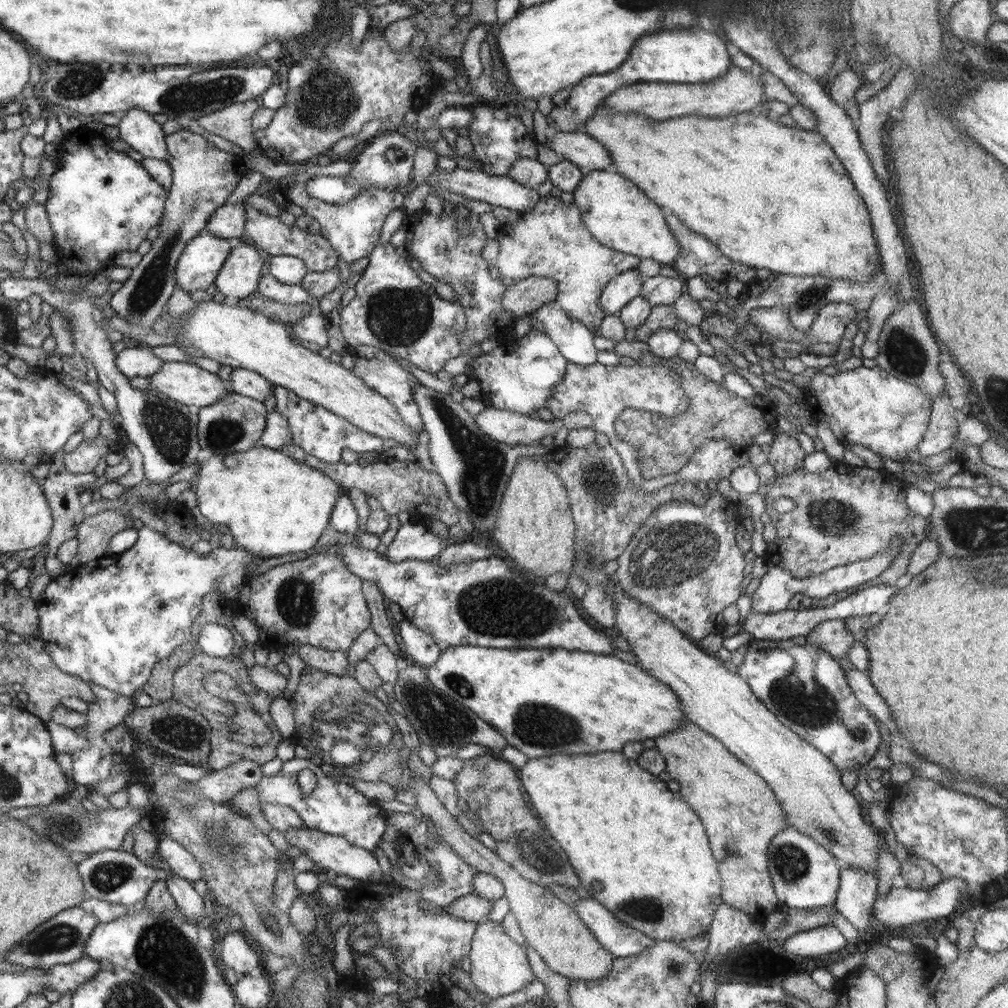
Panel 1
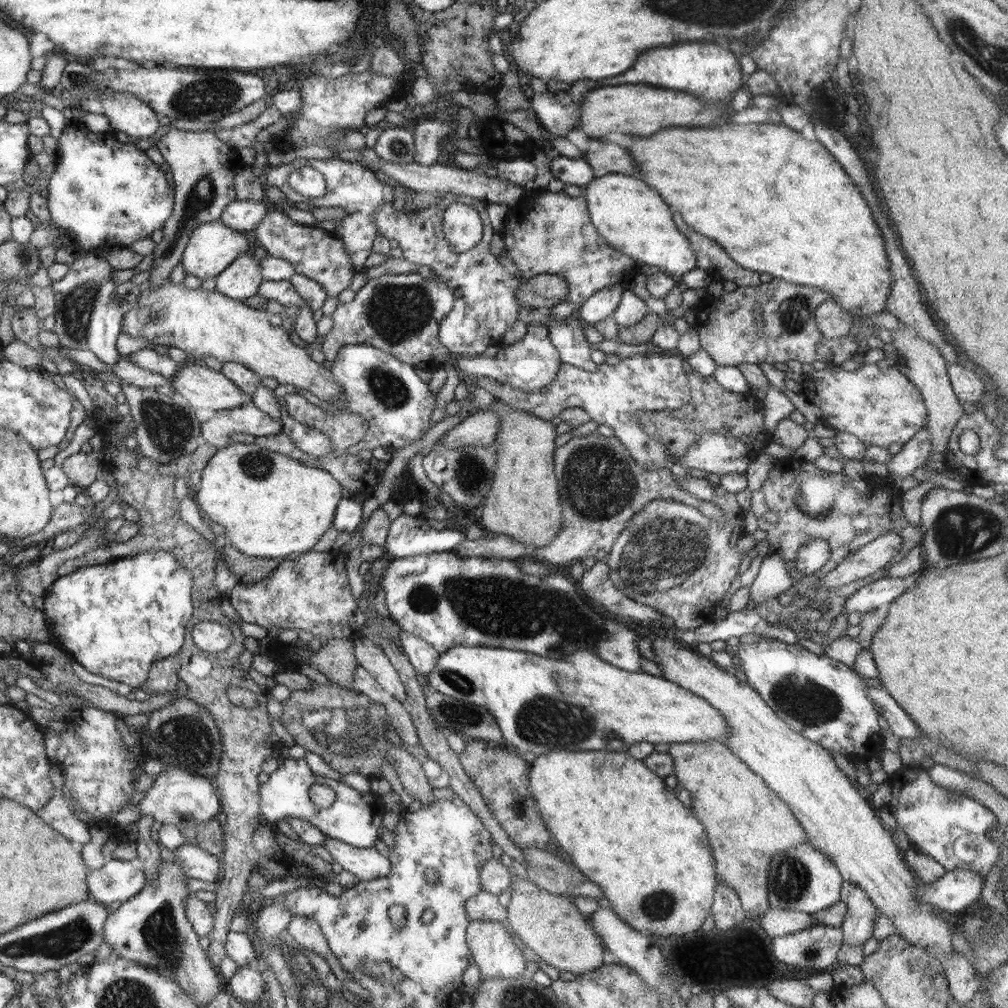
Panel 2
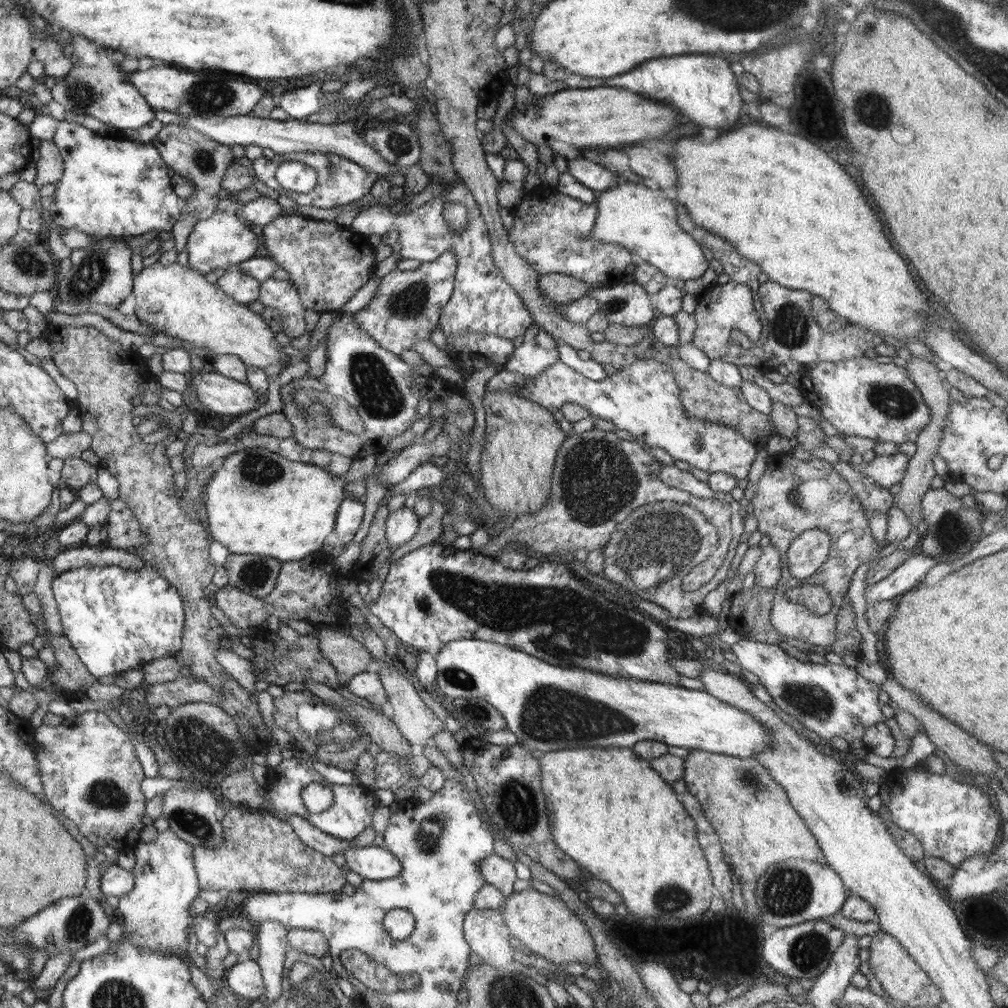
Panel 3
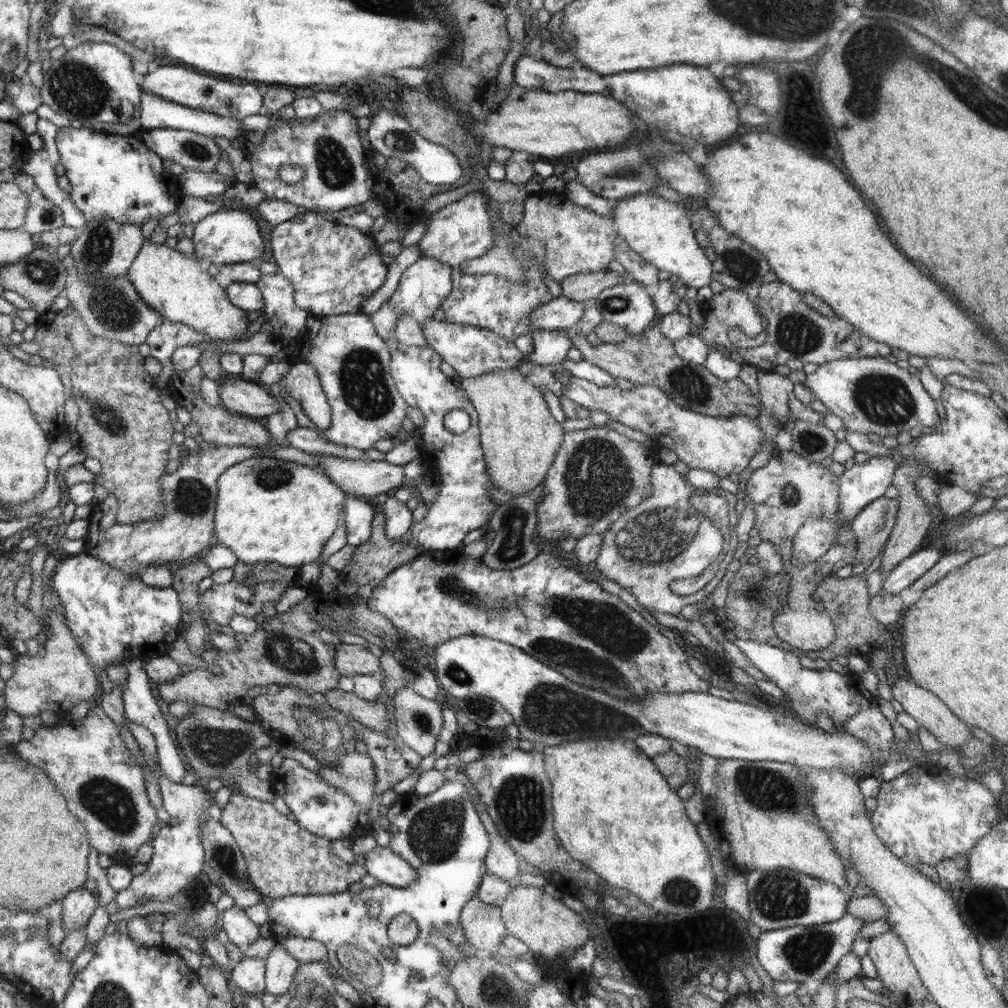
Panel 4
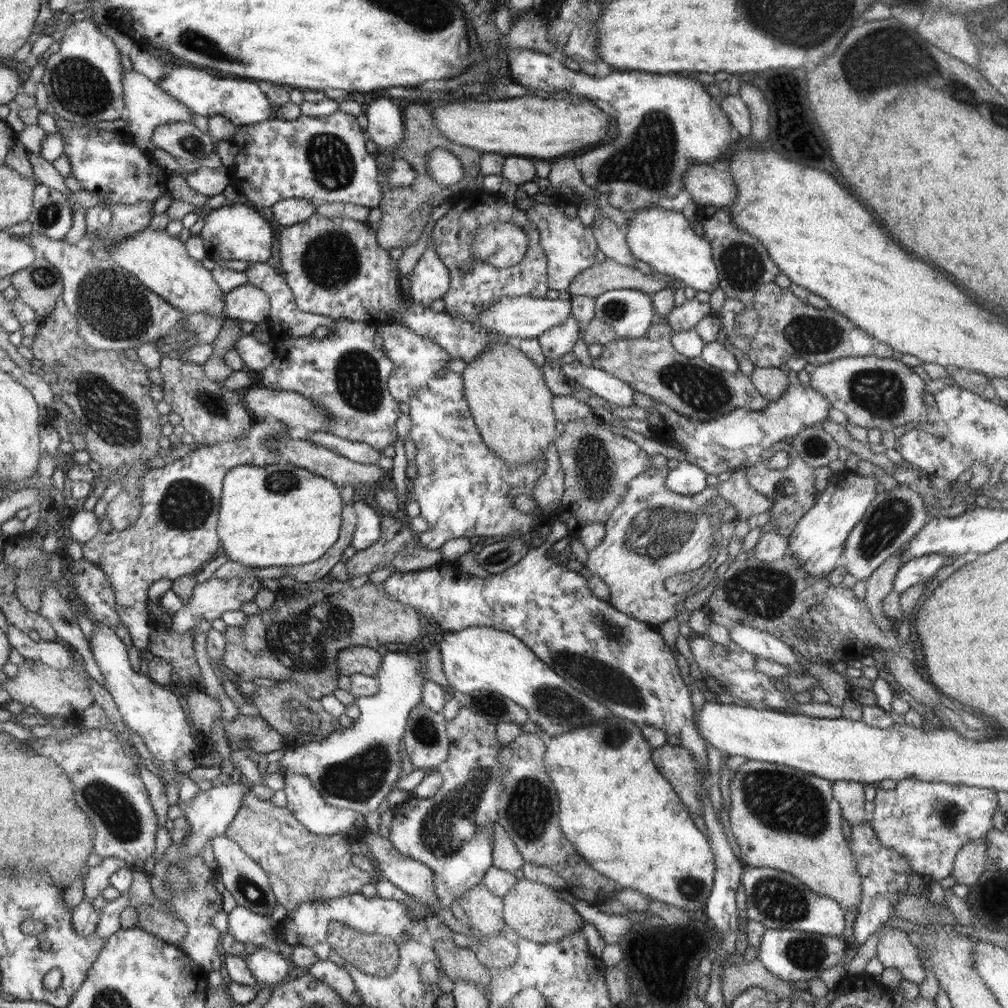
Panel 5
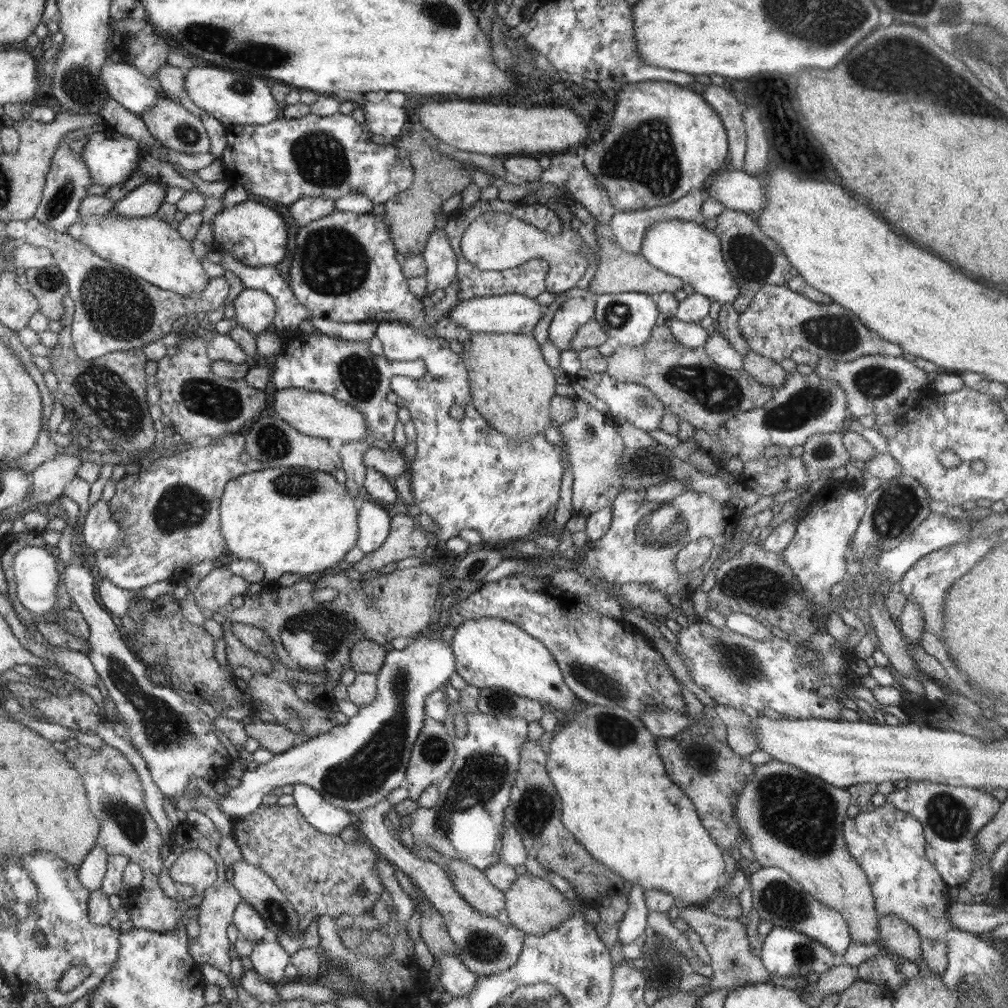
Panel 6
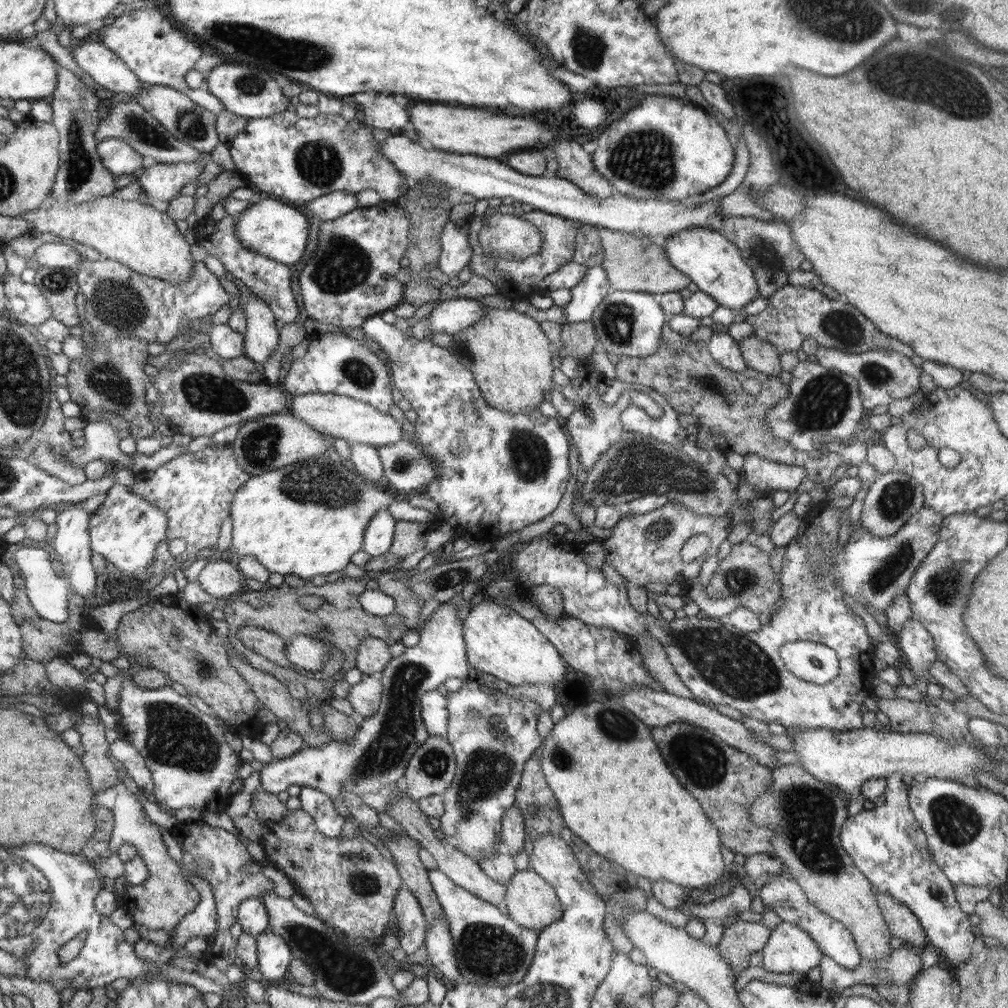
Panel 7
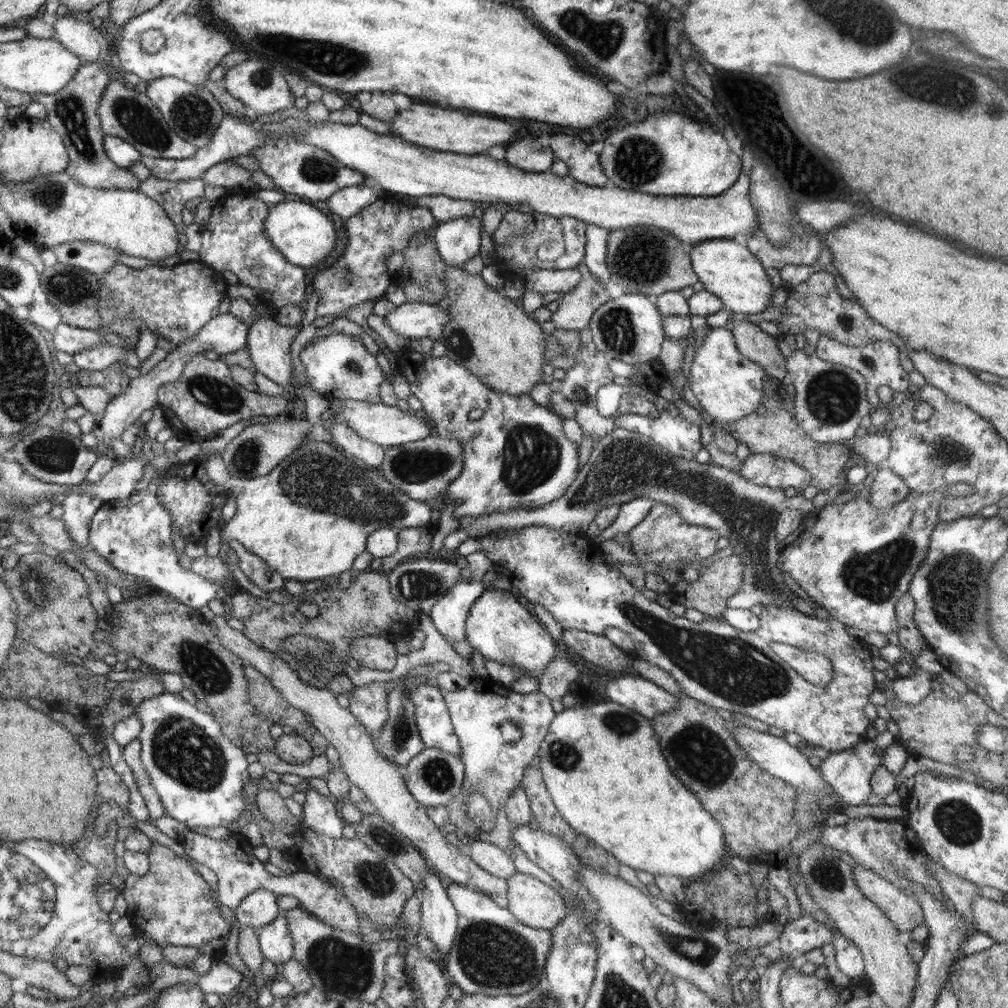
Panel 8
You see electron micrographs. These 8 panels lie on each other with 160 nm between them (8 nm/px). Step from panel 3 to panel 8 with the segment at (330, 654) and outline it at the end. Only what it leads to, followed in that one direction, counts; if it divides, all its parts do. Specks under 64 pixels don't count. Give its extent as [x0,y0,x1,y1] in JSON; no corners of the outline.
[350,636,397,671]

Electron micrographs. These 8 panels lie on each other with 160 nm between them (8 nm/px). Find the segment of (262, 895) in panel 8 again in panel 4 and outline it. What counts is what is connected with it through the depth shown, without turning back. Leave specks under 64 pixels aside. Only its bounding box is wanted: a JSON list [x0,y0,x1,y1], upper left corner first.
[222,904,268,948]

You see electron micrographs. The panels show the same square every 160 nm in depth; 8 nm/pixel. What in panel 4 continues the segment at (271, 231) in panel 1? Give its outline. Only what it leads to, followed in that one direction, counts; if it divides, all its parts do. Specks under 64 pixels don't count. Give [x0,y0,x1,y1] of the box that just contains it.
[270,212,388,316]

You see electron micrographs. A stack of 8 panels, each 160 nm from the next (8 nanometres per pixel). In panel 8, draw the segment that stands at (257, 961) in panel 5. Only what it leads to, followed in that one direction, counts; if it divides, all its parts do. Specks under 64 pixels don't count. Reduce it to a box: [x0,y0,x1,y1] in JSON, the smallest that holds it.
[258,911,293,965]

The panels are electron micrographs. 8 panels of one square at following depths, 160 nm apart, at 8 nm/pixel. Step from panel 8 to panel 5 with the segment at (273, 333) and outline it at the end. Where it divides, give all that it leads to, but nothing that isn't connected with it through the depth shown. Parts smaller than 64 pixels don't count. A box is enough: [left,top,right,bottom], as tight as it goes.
[225,284,271,325]

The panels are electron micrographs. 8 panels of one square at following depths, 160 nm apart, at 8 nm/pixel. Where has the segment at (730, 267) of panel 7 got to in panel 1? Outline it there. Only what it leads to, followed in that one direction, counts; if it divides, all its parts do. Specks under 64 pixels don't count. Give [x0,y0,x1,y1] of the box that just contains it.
[572,171,680,266]

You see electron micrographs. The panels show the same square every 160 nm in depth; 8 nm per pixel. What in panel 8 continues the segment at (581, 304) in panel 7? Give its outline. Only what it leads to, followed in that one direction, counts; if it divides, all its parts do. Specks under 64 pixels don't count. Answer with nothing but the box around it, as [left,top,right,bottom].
[583,224,611,287]

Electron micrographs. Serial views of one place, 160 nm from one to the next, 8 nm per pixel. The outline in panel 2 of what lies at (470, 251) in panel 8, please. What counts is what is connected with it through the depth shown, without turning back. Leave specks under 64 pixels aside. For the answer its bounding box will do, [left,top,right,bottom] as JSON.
[316,203,483,370]

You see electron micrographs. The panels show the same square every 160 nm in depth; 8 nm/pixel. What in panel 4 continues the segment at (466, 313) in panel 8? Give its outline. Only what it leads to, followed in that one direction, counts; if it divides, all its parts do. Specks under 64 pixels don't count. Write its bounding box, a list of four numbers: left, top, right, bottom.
[459,367,565,497]

